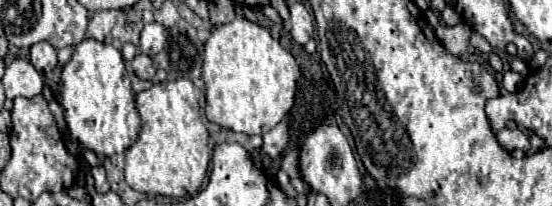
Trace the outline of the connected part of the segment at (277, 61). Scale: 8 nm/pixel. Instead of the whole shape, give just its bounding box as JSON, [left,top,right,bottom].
[203,18,301,134]

